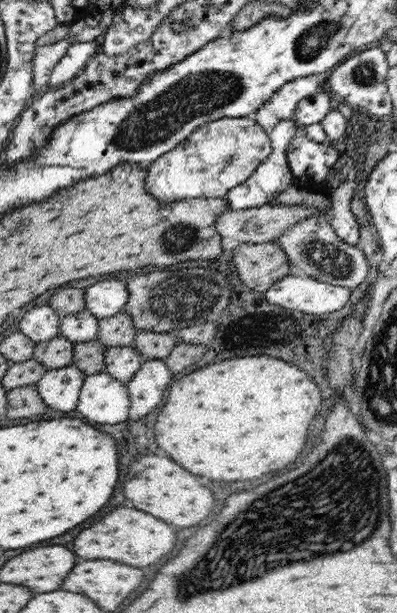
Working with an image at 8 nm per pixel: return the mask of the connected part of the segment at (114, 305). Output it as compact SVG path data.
M105 279L84 290L84 308L100 320L118 314L128 300L126 282Z

